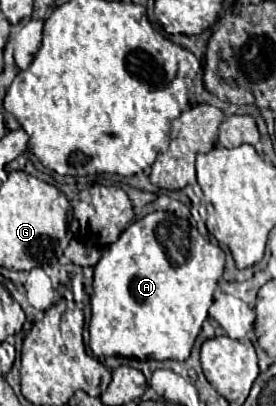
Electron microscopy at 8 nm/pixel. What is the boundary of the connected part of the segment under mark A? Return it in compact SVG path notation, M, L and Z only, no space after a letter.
M154 211L140 221L134 221L116 243L108 245L102 259L94 266L93 294L90 297L91 319L89 347L96 357L120 355L140 361L186 361L192 345L208 317L212 295L224 271L224 251L204 239L196 227L174 213Z

